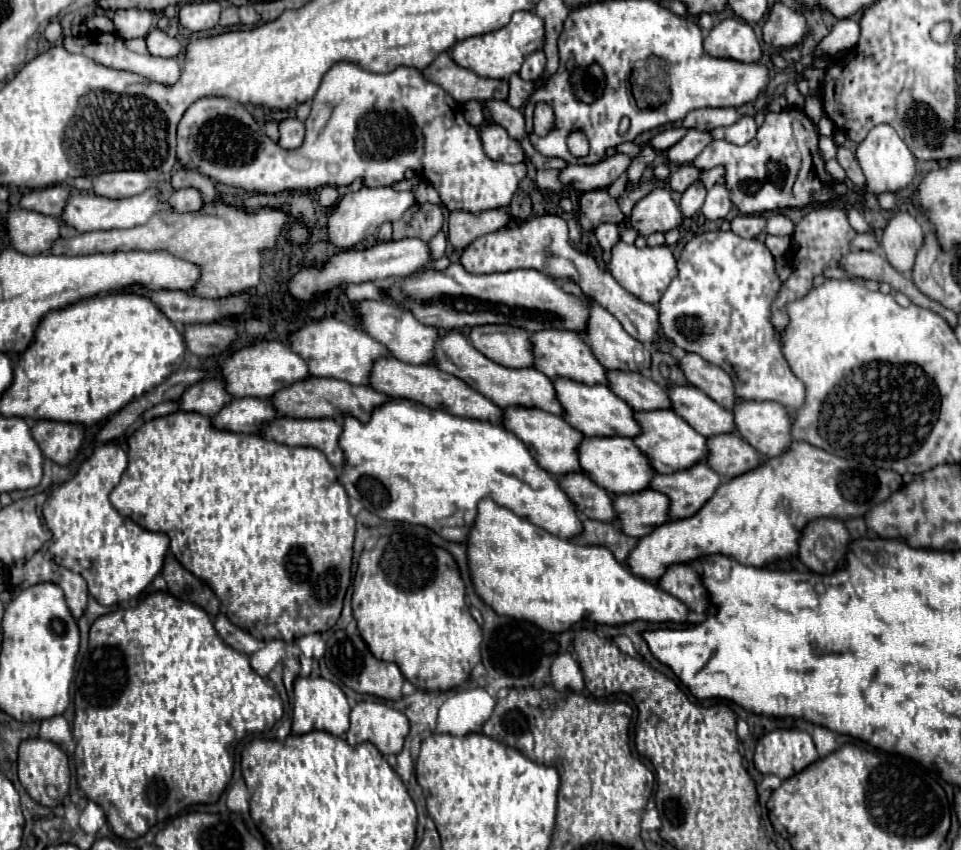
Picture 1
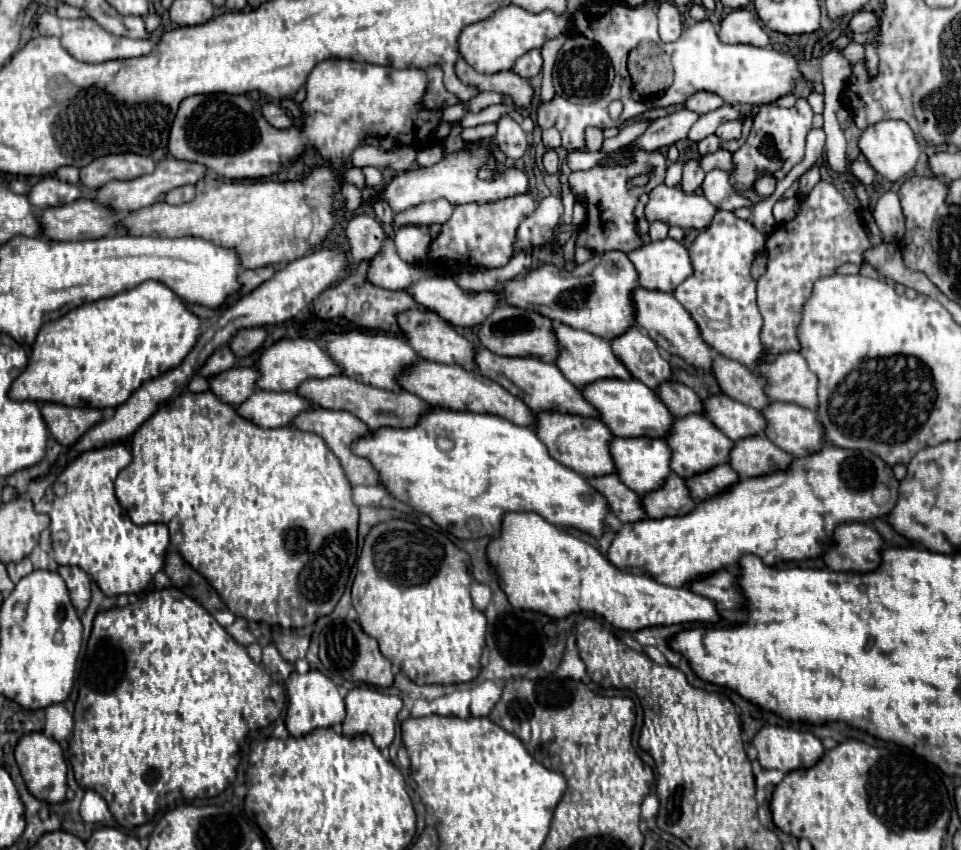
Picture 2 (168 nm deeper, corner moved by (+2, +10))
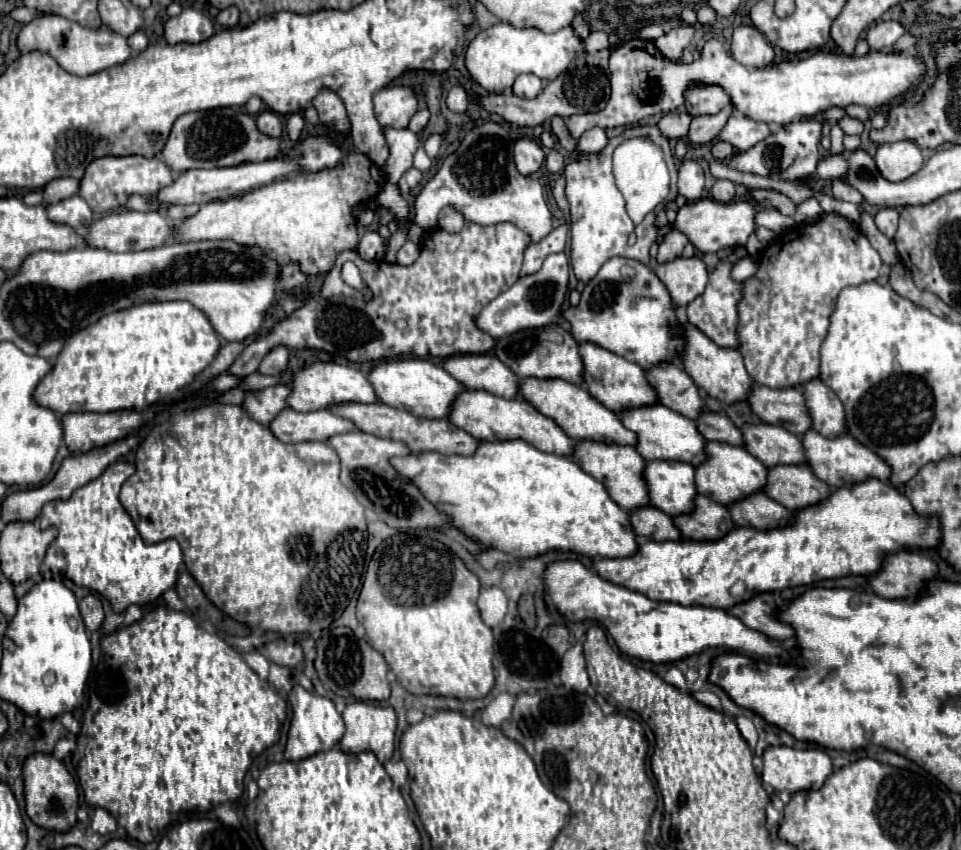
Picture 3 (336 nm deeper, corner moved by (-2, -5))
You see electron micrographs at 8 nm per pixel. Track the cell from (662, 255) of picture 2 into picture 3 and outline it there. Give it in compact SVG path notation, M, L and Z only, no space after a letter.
M677 257L653 269L659 281L667 287L675 307L689 305L707 285L707 267L699 257Z

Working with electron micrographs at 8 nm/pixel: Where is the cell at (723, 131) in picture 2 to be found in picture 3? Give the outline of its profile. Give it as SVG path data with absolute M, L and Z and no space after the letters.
M717 141L717 143L713 143L711 153L713 153L715 159L727 161L727 159L733 157L733 145L731 145L731 143L725 143L725 141Z

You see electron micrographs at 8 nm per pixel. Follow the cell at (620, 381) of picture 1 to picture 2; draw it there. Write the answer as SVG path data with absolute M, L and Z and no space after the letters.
M675 380L665 382L657 390L657 396L667 404L667 408L673 412L675 418L683 418L689 414L703 414L701 398L681 382L675 382Z

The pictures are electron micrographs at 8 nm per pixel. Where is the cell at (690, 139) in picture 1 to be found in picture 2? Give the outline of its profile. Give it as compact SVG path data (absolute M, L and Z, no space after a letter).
M723 104L721 108L703 114L703 116L693 124L693 128L691 128L691 132L689 132L687 138L693 140L693 142L701 142L703 138L715 134L717 126L723 124L723 122L727 122L727 120L741 120L741 122L743 122L745 116L741 116L741 112L737 112L735 106Z

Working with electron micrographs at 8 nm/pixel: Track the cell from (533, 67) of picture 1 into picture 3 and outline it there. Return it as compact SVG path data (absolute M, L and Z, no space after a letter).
M519 75L513 85L513 93L519 97L525 97L525 99L537 97L541 93L541 89L543 89L543 81L537 75Z

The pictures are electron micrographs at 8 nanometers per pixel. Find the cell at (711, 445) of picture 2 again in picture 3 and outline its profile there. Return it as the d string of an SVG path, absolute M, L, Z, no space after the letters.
M707 441L705 443L705 463L695 467L695 489L697 493L711 497L717 503L729 503L729 499L741 499L741 495L749 495L749 491L759 491L765 485L767 467L747 453L743 447L733 447L727 443Z

